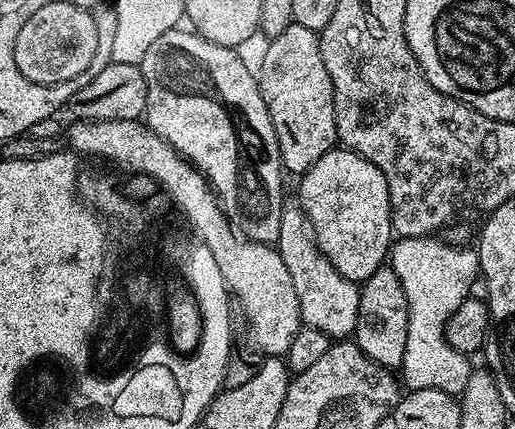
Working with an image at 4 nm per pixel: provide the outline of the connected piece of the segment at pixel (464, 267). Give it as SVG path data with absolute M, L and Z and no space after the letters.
M403 236L393 241L388 264L400 278L408 298L408 338L400 369L405 387L435 388L458 398L464 386L468 386L472 364L466 361L467 353L457 352L446 341L446 320L471 295L470 287L480 273L478 253L473 247L458 248L462 246L445 243L428 236Z

